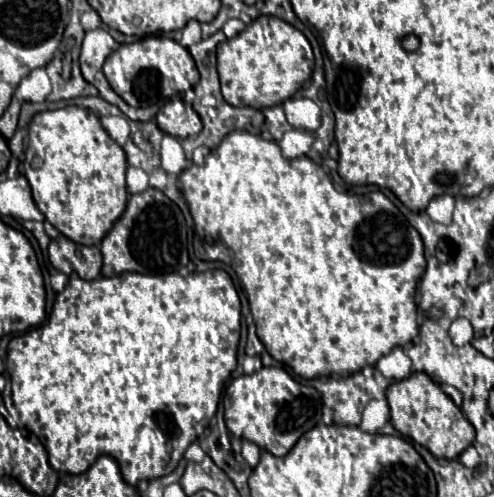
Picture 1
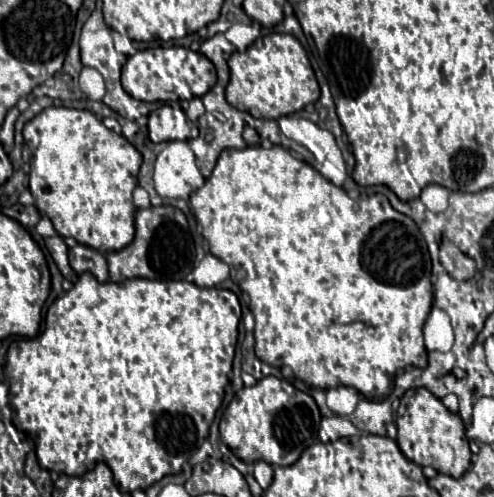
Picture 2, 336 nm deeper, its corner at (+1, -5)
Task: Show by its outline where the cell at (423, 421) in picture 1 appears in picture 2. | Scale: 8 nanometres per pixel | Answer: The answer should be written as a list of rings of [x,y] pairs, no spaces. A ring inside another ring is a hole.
[[[409,389],[401,397],[401,405],[395,413],[395,425],[399,433],[397,445],[409,461],[421,467],[431,465],[439,473],[445,473],[455,479],[459,479],[471,467],[471,451],[461,417],[457,413],[451,413],[427,389]]]

